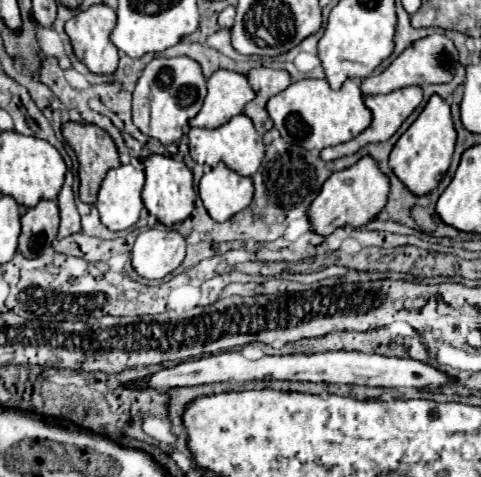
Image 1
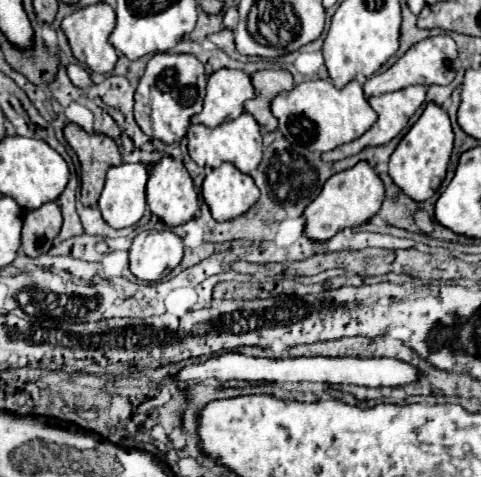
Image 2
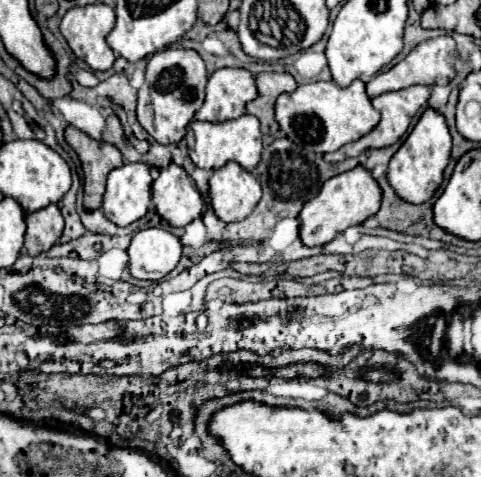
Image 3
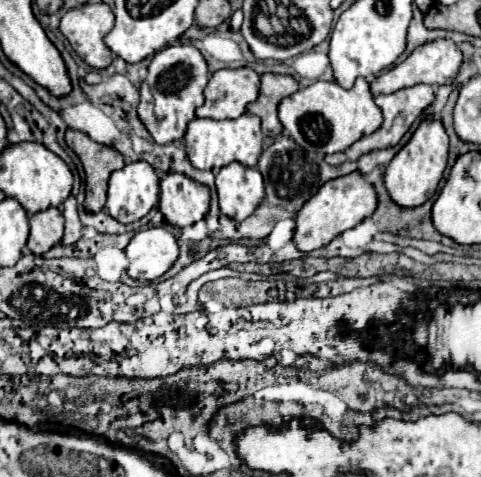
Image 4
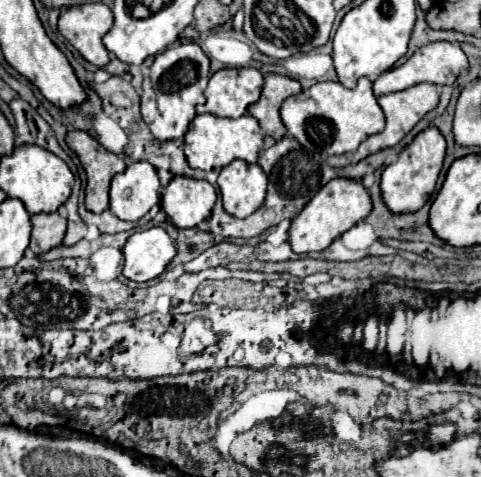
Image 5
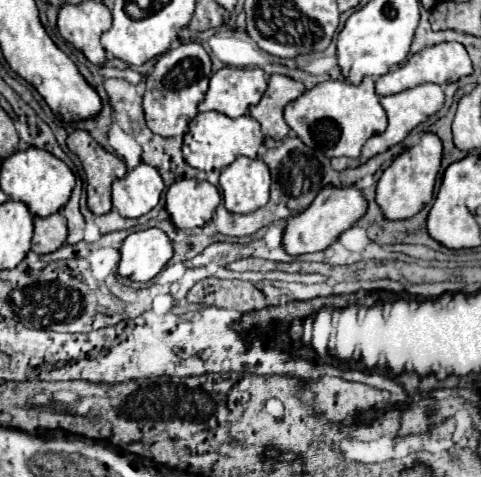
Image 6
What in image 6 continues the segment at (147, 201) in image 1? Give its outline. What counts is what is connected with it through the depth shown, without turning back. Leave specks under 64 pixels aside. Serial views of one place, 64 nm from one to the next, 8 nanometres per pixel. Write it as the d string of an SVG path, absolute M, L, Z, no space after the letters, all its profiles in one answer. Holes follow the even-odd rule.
M180 178L166 190L166 212L176 228L200 228L220 202L218 188L206 180Z

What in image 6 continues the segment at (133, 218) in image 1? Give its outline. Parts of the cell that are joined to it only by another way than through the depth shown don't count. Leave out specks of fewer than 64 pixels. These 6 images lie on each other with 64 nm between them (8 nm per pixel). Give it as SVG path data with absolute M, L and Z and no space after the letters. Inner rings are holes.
M140 162L112 184L112 206L122 218L140 218L150 212L162 196L164 182L156 168Z

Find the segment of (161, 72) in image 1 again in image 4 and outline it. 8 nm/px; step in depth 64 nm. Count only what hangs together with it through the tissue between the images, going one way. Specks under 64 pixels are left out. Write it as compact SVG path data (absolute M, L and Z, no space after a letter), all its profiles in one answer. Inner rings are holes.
M168 46L154 54L148 76L146 90L140 92L138 118L152 134L156 144L170 144L182 140L188 122L194 118L194 110L204 104L204 88L208 84L208 64L198 48L194 46Z

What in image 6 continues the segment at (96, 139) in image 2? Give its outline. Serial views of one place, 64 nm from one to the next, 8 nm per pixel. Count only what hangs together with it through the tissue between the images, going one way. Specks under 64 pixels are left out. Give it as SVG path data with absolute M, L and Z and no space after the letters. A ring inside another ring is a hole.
M74 130L66 144L80 158L86 172L88 208L94 214L106 214L112 208L110 186L116 178L126 176L126 164L112 152L104 150L86 130Z

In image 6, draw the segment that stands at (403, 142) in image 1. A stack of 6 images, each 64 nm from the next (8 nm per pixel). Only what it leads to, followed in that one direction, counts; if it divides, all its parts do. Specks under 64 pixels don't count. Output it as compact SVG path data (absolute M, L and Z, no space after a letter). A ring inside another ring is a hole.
M426 132L414 148L402 152L382 172L382 176L378 180L378 188L376 188L376 202L380 204L380 208L388 220L412 218L416 212L420 212L432 200L436 176L440 172L440 160L442 160L442 140L436 134Z

